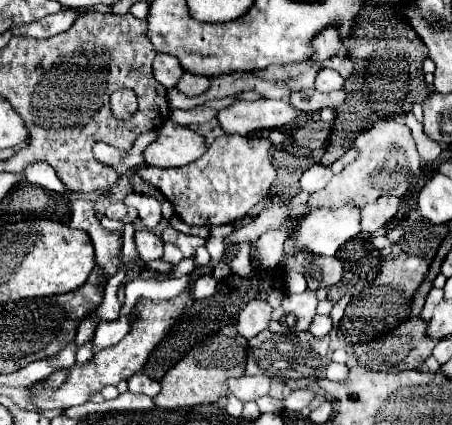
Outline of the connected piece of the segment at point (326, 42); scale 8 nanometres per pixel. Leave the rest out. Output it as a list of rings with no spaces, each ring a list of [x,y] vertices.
[[[329,25],[321,33],[317,33],[317,39],[313,39],[311,47],[313,55],[307,59],[307,63],[325,63],[331,57],[335,57],[343,47],[341,31],[337,29],[337,25]]]

